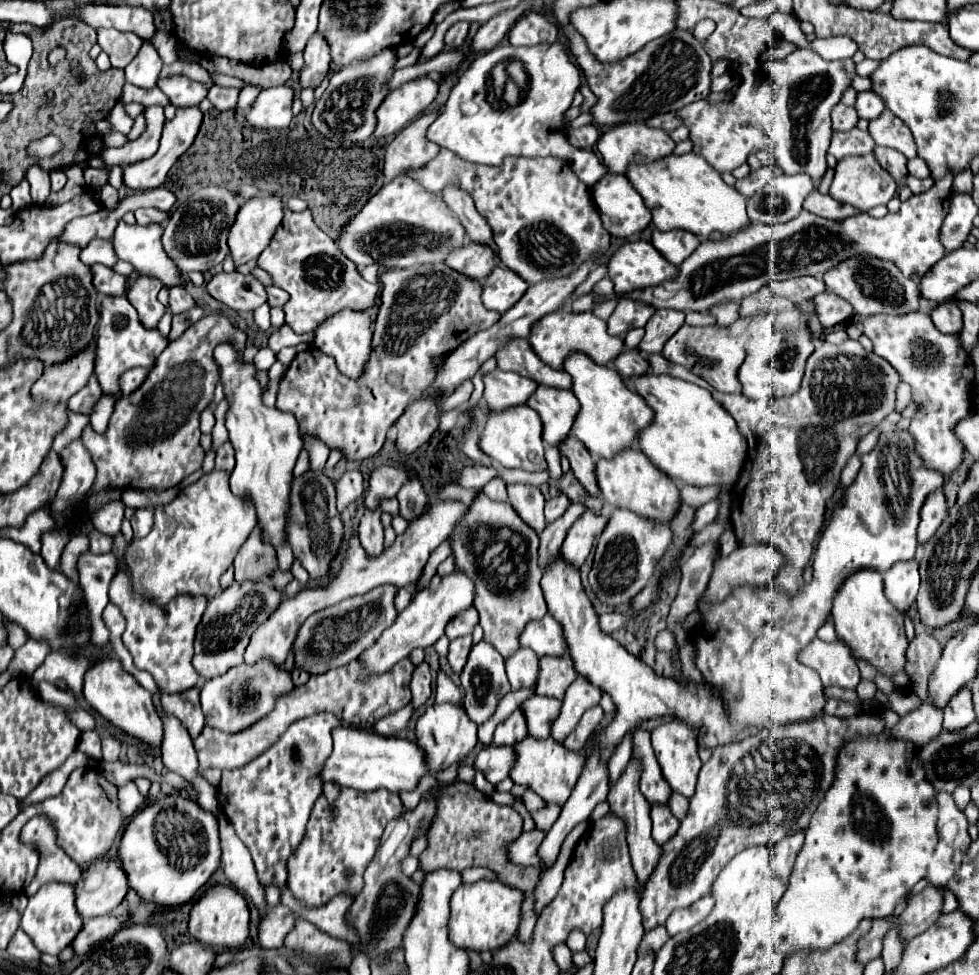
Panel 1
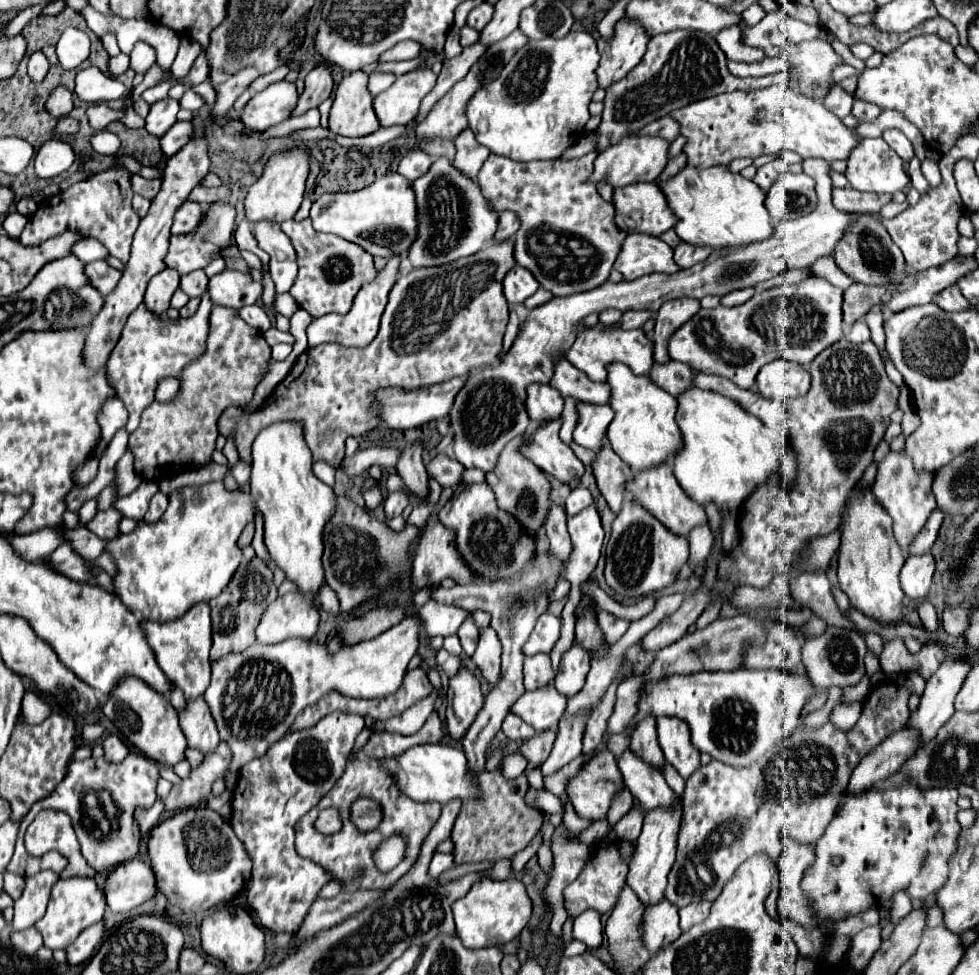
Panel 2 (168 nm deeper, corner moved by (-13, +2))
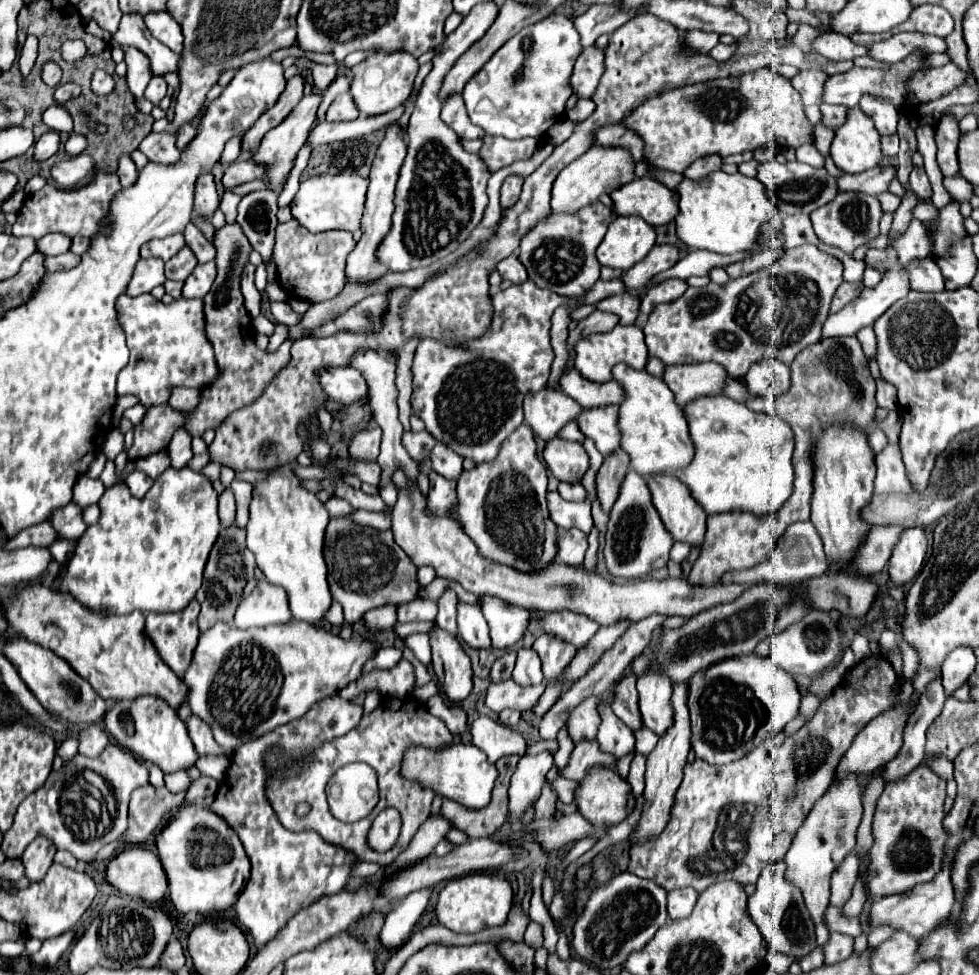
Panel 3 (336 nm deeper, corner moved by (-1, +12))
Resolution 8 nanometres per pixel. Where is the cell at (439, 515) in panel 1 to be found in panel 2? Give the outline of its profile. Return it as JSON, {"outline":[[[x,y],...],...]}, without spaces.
{"outline":[[[291,592],[265,608],[255,634],[261,644],[277,644],[287,638],[313,638],[317,624],[319,608],[311,604],[311,596]]]}

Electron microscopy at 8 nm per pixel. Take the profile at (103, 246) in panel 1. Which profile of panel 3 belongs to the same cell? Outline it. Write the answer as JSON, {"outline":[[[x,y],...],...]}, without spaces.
{"outline":[[[47,234],[37,240],[37,250],[45,256],[57,256],[65,254],[71,248],[71,238],[65,234]]]}

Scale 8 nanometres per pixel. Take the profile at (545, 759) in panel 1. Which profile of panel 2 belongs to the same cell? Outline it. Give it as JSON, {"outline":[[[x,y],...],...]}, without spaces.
{"outline":[[[607,750],[591,758],[583,770],[567,784],[567,794],[581,818],[603,820],[611,808],[615,794],[625,788],[615,756]]]}

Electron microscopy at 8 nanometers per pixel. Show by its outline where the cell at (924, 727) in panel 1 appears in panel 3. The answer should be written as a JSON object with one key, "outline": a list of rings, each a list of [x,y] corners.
{"outline":[[[847,774],[841,780],[833,782],[829,790],[815,802],[803,826],[797,830],[793,844],[785,856],[789,866],[787,878],[803,890],[805,906],[815,922],[817,946],[823,948],[829,940],[829,926],[825,922],[825,912],[829,906],[829,876],[843,862],[843,858],[855,846],[855,832],[863,816],[861,806],[861,778],[859,774]]]}

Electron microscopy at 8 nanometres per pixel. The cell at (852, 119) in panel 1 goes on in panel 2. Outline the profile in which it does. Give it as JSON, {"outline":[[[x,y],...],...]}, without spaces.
{"outline":[[[837,84],[835,88],[831,88],[831,92],[823,98],[823,106],[827,110],[831,110],[835,116],[845,118],[851,114],[851,106],[853,106],[853,96],[843,92],[843,88]]]}

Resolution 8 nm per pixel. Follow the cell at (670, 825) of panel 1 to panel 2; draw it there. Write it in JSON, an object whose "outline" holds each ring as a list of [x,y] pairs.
{"outline":[[[629,748],[623,752],[623,756],[617,758],[617,766],[623,772],[625,786],[635,798],[639,798],[645,812],[657,806],[671,806],[677,800],[675,792],[667,788],[663,774],[657,768],[651,768],[647,762],[639,760]]]}

